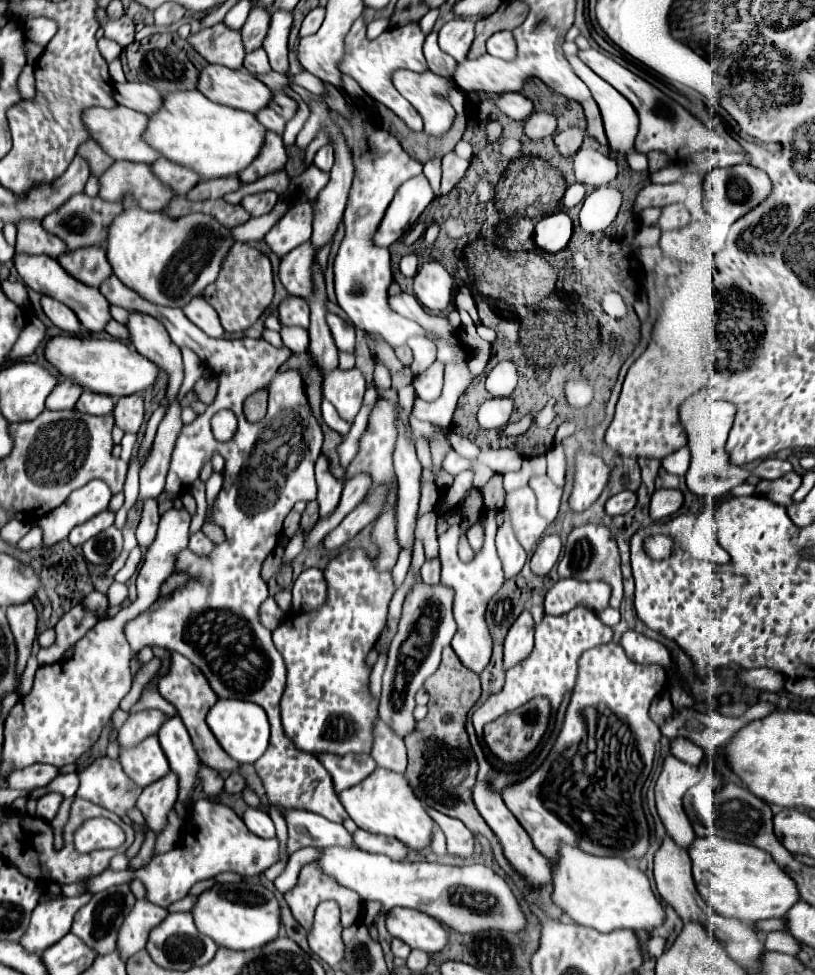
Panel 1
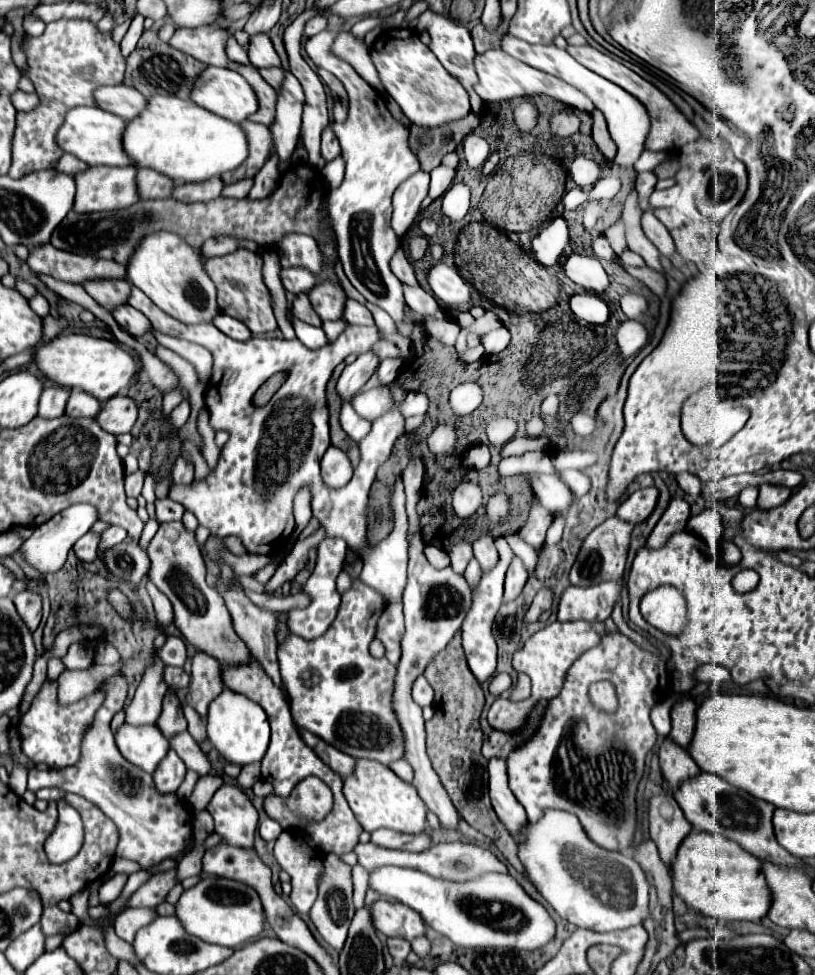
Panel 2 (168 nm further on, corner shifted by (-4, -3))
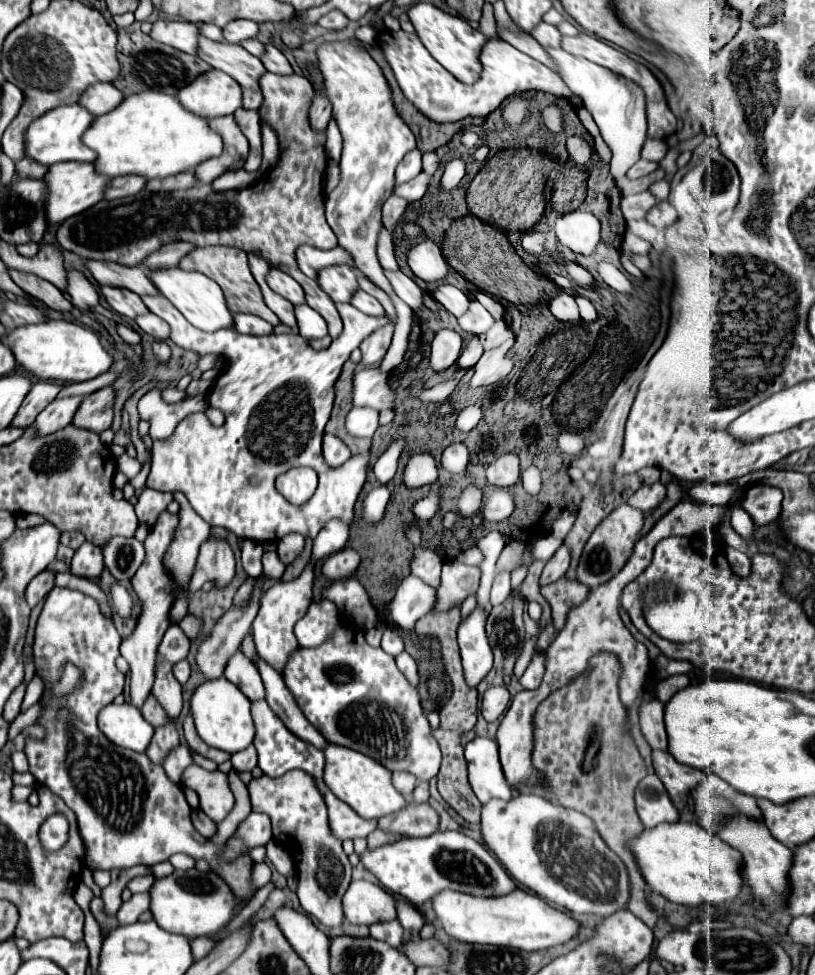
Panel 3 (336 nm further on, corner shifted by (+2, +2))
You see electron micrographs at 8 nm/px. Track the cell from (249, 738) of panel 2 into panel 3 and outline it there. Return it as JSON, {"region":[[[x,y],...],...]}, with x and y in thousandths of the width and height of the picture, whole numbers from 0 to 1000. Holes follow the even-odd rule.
{"region":[[[276,694],[247,701],[232,719],[232,727],[239,737],[244,756],[256,764],[279,772],[291,772],[303,768],[313,758],[313,742],[308,735],[308,719]]]}

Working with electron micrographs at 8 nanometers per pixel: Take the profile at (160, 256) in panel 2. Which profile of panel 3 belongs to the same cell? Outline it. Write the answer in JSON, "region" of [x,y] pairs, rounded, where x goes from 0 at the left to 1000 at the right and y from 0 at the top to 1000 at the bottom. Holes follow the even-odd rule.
{"region":[[[198,274],[198,276],[178,276],[185,290],[193,298],[217,313],[220,321],[247,339],[266,339],[271,335],[286,335],[286,323],[276,313],[276,305],[271,294],[259,288],[254,282],[242,278],[227,278],[222,274]]]}

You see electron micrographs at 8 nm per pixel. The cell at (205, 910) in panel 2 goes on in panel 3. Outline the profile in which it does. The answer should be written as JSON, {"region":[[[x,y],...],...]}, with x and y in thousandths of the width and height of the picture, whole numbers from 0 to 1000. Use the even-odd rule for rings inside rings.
{"region":[[[242,891],[212,893],[202,902],[193,902],[185,910],[185,936],[198,953],[227,961],[254,961],[279,951],[293,928],[283,910],[264,895],[247,895]]]}

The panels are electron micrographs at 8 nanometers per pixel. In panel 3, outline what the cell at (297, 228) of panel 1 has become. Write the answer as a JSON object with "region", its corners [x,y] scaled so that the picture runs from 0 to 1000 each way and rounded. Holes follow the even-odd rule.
{"region":[[[369,251],[362,257],[362,266],[364,266],[367,276],[382,286],[387,286],[389,280],[399,274],[421,272],[421,270],[433,272],[433,268],[428,268],[428,262],[418,253],[411,253],[406,257],[396,257],[396,255],[389,255],[382,251]]]}

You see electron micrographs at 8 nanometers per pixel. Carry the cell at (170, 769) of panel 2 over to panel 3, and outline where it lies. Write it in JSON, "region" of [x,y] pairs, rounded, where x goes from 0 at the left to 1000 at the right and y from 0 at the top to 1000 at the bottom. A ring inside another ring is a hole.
{"region":[[[207,742],[202,744],[202,748],[190,748],[190,754],[188,754],[188,760],[183,764],[183,768],[178,770],[178,774],[190,783],[190,785],[198,785],[202,781],[202,776],[215,768],[220,766],[222,758],[215,750],[215,744]]]}

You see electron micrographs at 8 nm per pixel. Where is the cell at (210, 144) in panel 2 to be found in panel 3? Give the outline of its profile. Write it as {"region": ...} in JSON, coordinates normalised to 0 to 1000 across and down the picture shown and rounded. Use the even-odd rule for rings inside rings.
{"region":[[[198,93],[158,97],[139,116],[119,120],[119,128],[104,136],[104,149],[119,155],[119,175],[134,182],[166,177],[180,184],[200,184],[215,177],[239,175],[249,165],[274,157],[274,143],[256,128],[256,122],[232,116],[215,97]]]}

